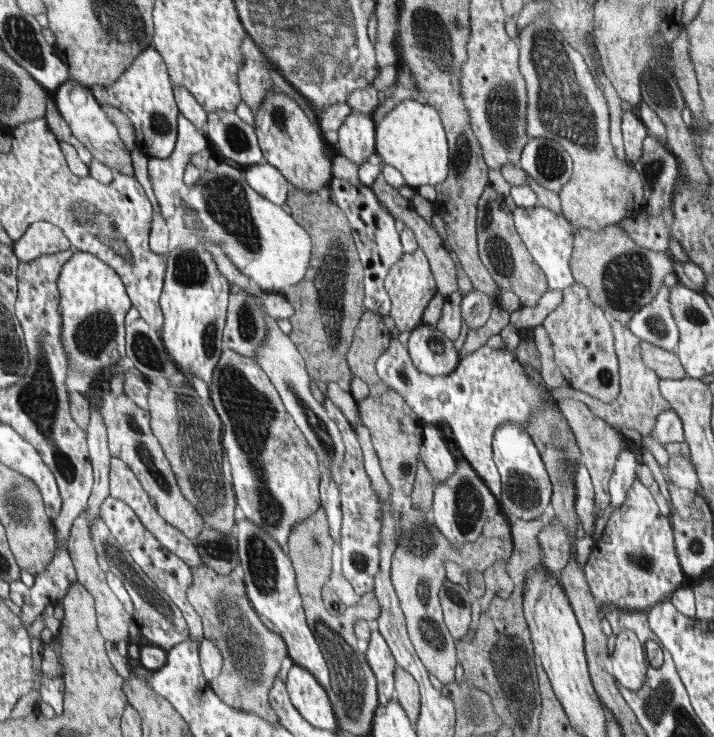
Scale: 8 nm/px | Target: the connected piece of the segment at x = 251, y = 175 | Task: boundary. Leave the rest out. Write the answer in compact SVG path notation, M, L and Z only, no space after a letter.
M262 162L247 166L245 172L247 173L247 183L257 193L280 206L287 202L291 185L275 166Z

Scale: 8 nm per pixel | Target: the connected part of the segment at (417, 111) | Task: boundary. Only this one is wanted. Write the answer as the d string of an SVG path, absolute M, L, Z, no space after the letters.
M415 98L403 100L387 113L376 128L376 150L384 164L397 168L404 177L405 184L412 188L418 188L423 184L437 187L446 179L451 164L450 142L446 142L447 132L442 128L442 122L438 118L438 110L432 105L421 104Z

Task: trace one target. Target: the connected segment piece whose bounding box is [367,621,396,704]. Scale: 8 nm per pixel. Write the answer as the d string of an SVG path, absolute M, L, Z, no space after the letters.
M376 621L370 622L371 639L367 649L367 657L370 667L374 669L379 679L379 693L381 704L385 704L391 698L395 698L394 669L396 662L393 654L377 629Z

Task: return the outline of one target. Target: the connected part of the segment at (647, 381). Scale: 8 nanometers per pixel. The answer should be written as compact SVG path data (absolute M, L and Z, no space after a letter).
M608 318L610 328L614 336L614 350L616 352L619 364L619 384L620 391L616 401L612 403L603 403L602 401L591 397L590 395L579 390L568 387L558 387L553 389L552 396L557 401L562 398L571 398L586 404L590 411L605 420L612 426L620 426L620 428L630 428L636 430L642 437L650 437L654 430L657 416L663 412L670 410L670 404L661 396L658 388L660 377L656 375L650 368L644 365L642 361L642 352L640 349L640 341L628 327L624 327L619 321Z

